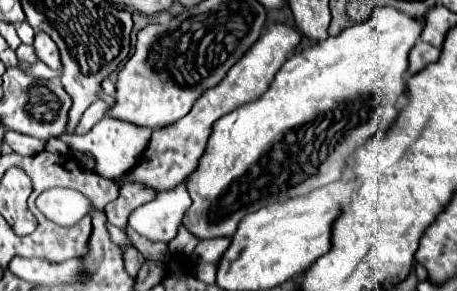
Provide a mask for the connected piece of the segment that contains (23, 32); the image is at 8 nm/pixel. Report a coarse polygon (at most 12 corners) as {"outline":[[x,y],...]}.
{"outline":[[27,21],[16,24],[22,43],[32,45],[35,32]]}

